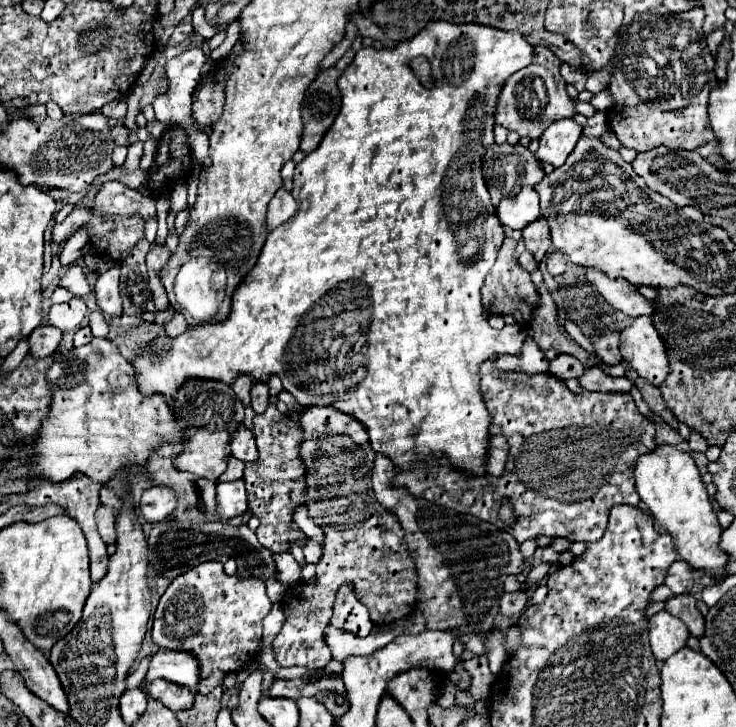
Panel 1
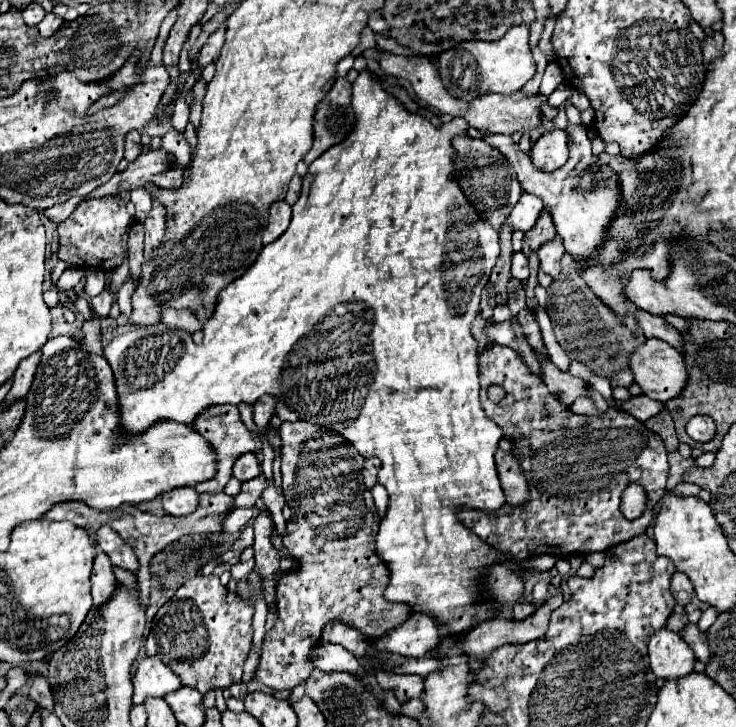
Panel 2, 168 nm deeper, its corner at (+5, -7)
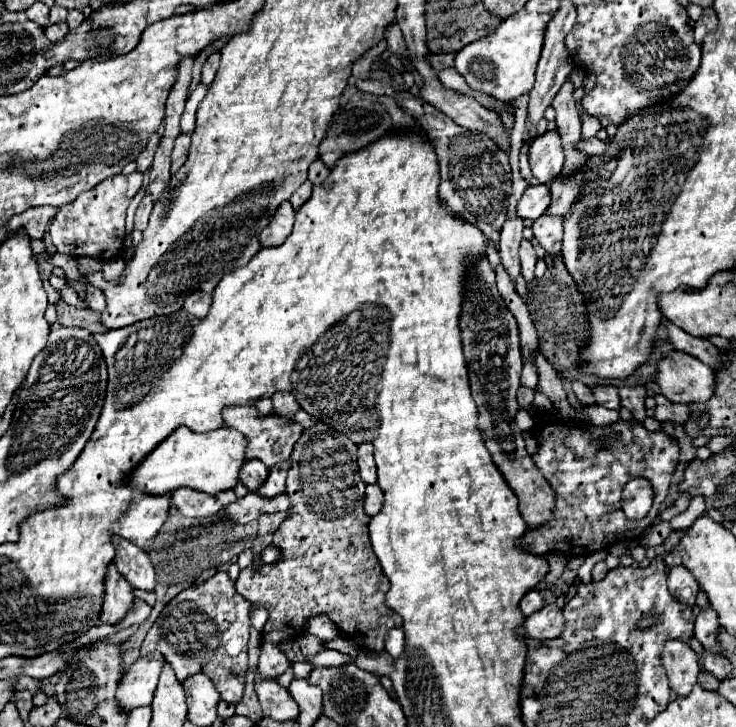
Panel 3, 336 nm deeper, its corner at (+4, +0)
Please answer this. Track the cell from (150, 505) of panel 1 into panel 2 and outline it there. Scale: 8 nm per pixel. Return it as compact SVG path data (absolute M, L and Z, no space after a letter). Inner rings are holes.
M176 488L162 496L162 506L172 516L188 516L200 504L200 494L194 488Z

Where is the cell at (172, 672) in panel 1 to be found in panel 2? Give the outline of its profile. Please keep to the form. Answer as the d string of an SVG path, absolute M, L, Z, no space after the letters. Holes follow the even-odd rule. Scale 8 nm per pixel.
M148 656L140 660L132 684L134 684L134 704L142 704L148 696L170 694L182 686L180 678L158 656Z

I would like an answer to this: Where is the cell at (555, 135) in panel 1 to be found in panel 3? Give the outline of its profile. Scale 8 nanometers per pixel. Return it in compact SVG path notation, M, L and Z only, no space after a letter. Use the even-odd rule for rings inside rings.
M547 131L541 137L535 137L529 147L529 163L533 177L539 183L553 181L563 167L563 149L557 131Z

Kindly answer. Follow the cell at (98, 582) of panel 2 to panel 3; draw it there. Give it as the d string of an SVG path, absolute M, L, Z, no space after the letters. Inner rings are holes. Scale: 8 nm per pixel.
M113 563L107 565L105 577L105 597L101 607L101 621L117 623L133 605L133 587L123 579Z

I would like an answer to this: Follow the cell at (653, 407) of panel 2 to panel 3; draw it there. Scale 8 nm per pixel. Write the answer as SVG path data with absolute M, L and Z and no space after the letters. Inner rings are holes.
M663 399L661 405L657 405L653 409L653 417L657 421L673 421L673 423L685 423L689 417L689 409L687 405L681 403L671 403L667 399Z

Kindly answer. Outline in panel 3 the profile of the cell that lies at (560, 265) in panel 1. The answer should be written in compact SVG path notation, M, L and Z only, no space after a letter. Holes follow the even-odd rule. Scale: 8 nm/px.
M549 215L539 217L539 221L533 223L533 235L549 255L559 255L563 239L563 219Z

